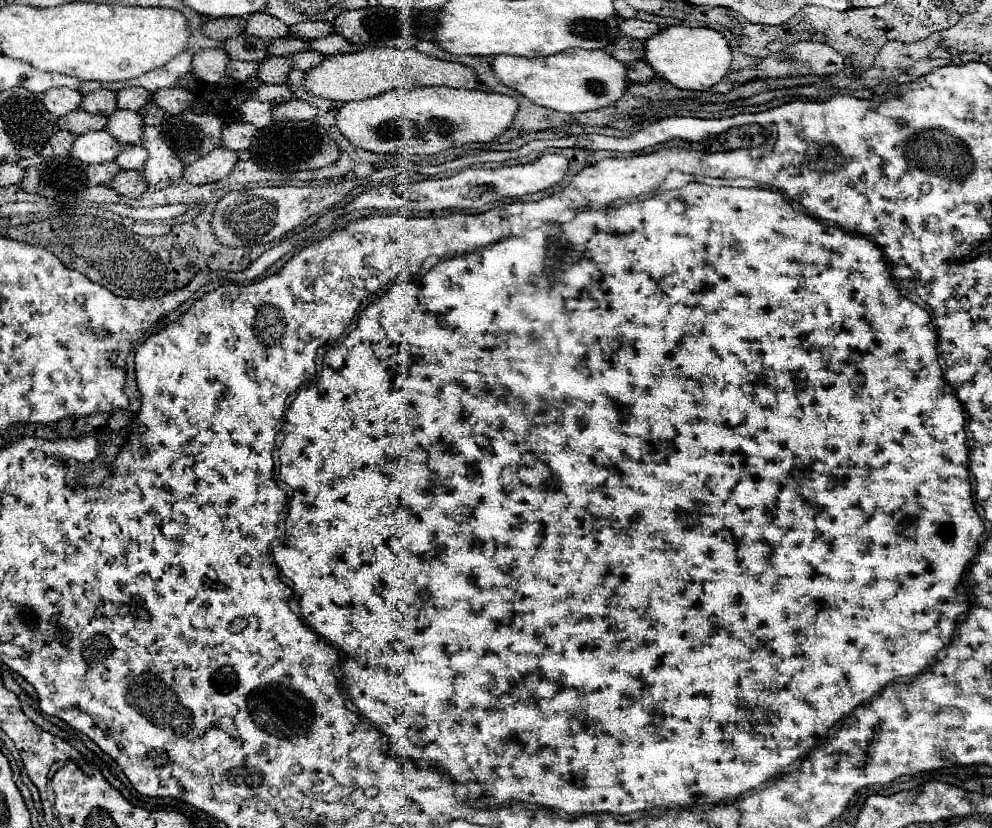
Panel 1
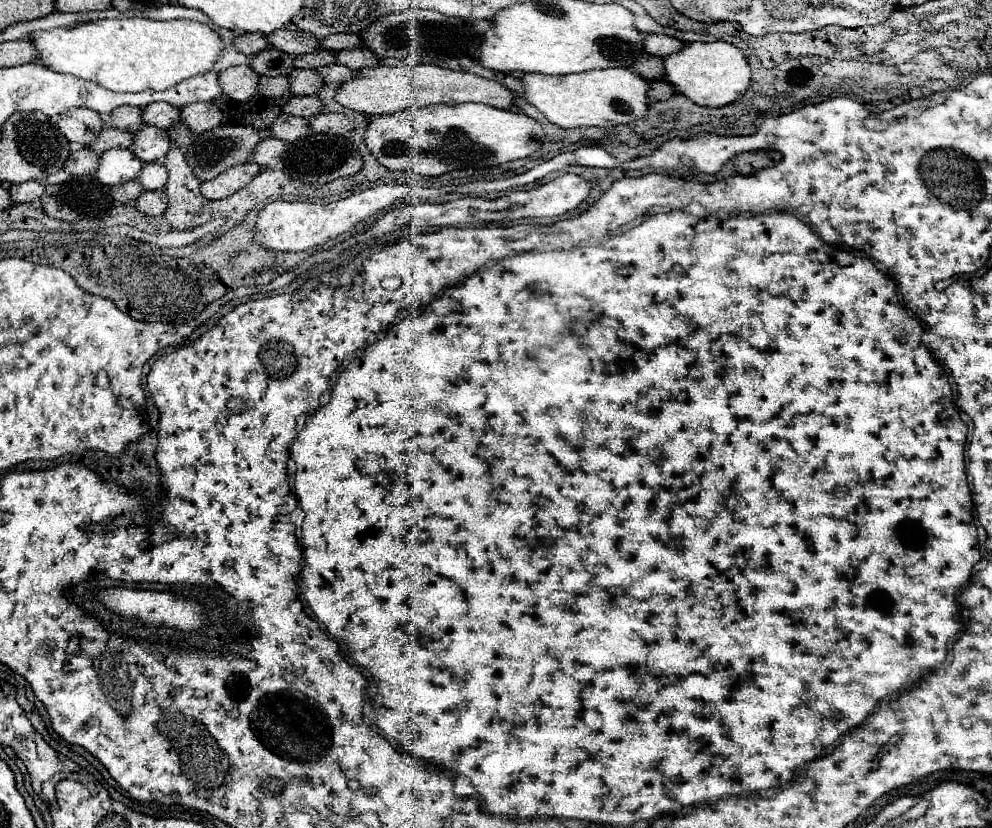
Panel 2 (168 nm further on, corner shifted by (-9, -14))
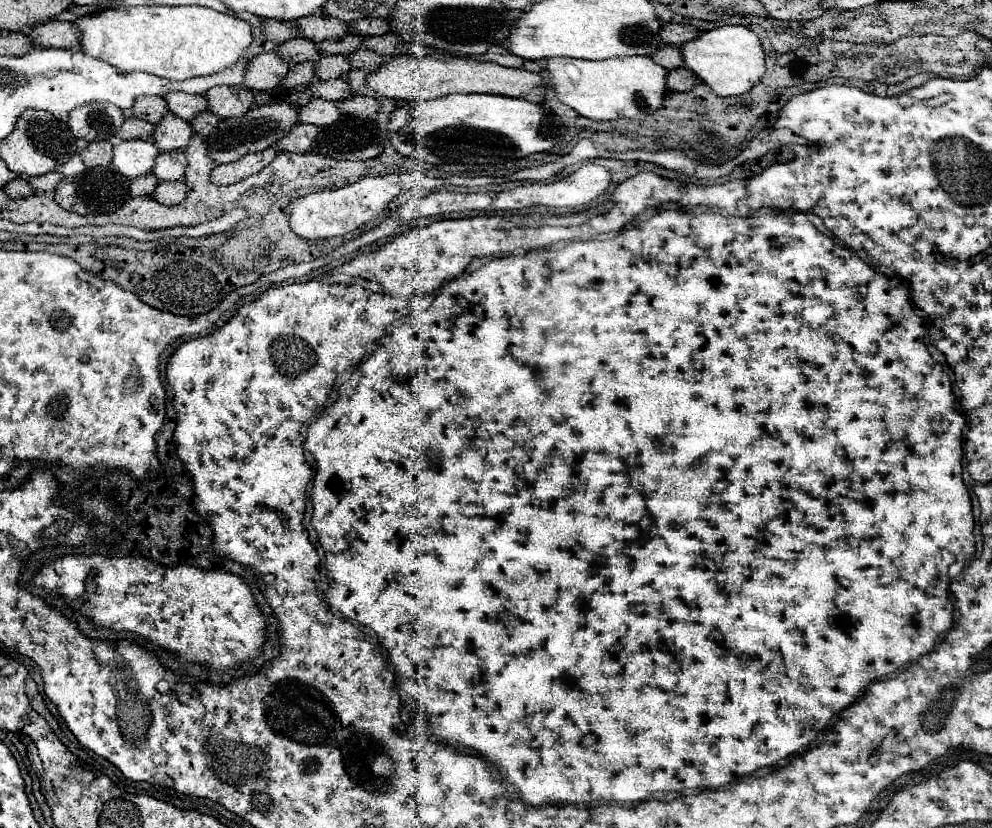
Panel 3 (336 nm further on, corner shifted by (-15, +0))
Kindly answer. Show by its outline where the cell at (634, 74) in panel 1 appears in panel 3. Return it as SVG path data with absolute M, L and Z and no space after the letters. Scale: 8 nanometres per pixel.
M675 68L675 70L671 70L669 74L667 74L667 88L671 90L671 92L687 92L687 90L691 90L695 84L697 84L697 80L695 80L695 74L693 74L693 78L691 78L691 70L687 70L687 68Z

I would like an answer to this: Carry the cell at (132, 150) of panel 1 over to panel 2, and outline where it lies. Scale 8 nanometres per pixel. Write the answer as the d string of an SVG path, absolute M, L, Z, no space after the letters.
M149 162L149 164L143 166L143 170L141 170L141 174L137 176L137 180L141 182L141 186L143 186L145 190L159 190L159 188L163 188L165 182L167 182L167 170L165 170L165 166L159 164L159 162Z

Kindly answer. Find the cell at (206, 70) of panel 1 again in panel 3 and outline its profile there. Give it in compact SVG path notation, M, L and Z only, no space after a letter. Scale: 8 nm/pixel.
M275 52L257 54L247 64L245 74L245 86L251 90L271 90L283 82L283 76L287 76L287 62L283 62Z

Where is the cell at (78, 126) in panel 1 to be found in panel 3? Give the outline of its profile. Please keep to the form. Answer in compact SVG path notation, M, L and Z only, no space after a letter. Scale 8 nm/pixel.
M127 118L125 124L117 130L117 136L121 140L151 140L153 138L153 124L147 124L139 118Z

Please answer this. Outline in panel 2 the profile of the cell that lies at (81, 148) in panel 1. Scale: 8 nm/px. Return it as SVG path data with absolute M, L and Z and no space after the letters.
M111 148L99 156L99 166L97 166L97 178L107 184L119 184L125 180L137 178L141 172L143 162L131 152L131 150L121 150L121 148Z

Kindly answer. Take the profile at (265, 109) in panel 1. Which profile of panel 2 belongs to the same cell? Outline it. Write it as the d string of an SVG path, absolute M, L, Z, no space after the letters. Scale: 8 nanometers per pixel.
M281 114L271 126L269 132L273 138L279 138L283 142L295 142L307 134L311 134L311 128L307 126L305 118L299 116L289 116L289 114Z

